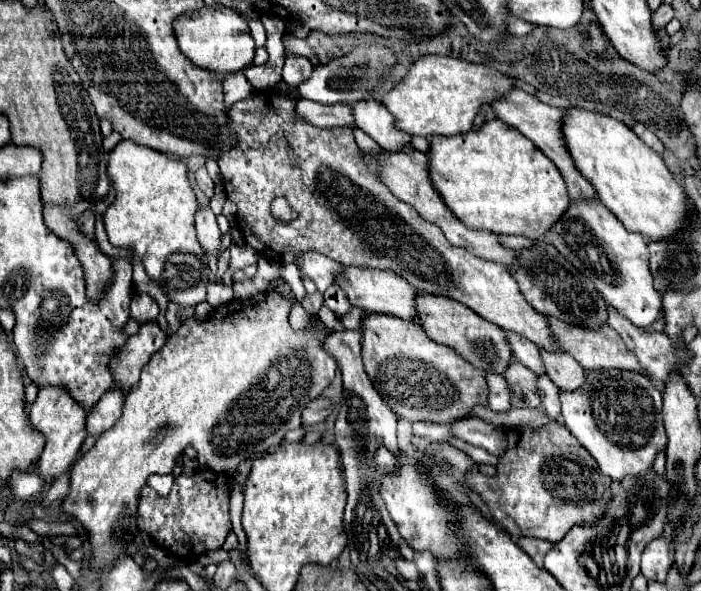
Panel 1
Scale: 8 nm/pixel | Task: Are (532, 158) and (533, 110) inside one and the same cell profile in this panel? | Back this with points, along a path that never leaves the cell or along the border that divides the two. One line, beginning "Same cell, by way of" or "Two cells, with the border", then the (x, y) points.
Two cells, with the border (497, 119), (501, 119), (507, 125), (522, 133), (535, 144), (536, 148), (539, 148), (555, 163), (556, 168), (561, 172), (565, 180), (570, 202)

